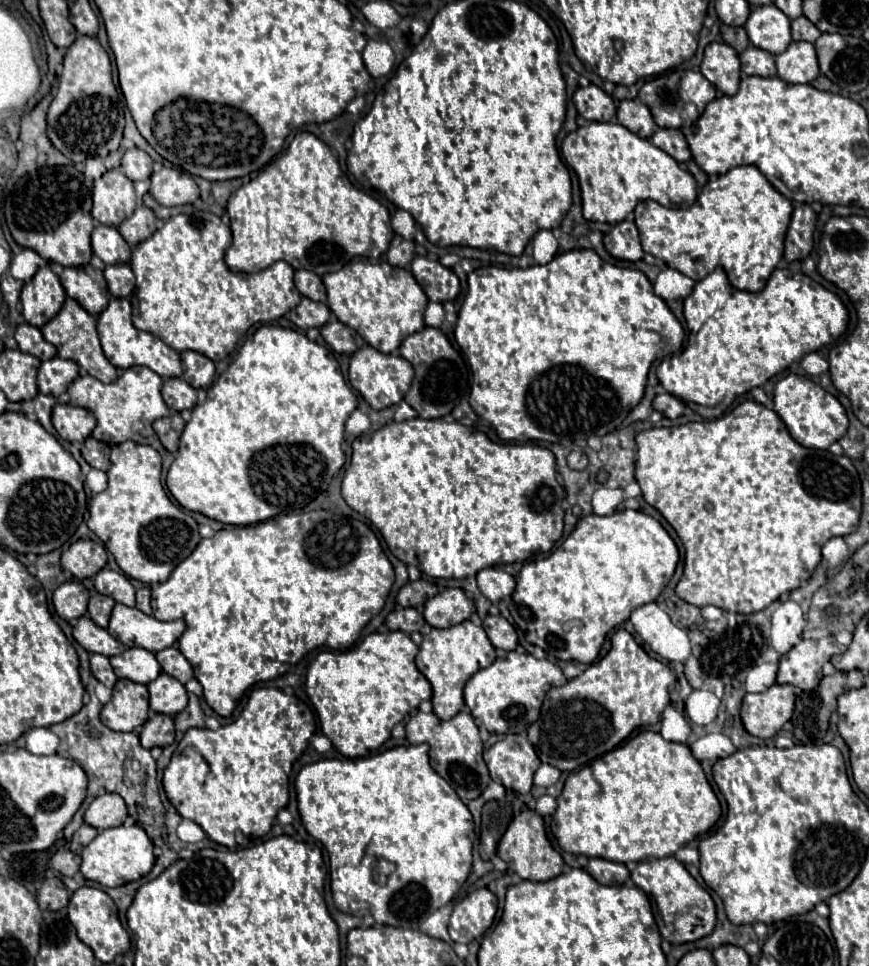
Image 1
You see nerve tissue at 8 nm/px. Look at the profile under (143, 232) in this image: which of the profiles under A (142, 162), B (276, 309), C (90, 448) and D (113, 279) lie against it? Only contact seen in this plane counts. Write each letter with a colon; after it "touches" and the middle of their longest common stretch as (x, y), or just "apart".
A: apart
B: touches (144, 240)
C: apart
D: apart

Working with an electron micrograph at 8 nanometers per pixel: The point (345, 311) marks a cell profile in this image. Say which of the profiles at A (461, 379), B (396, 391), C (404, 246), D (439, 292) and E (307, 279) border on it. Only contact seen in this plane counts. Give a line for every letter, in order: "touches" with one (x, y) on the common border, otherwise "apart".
A: touches (408, 335)
B: touches (379, 350)
C: touches (394, 265)
D: touches (419, 285)
E: touches (325, 289)

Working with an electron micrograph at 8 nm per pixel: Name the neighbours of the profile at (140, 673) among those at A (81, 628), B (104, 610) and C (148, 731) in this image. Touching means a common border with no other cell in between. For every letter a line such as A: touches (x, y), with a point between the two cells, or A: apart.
A: touches (118, 654)
B: apart
C: apart

